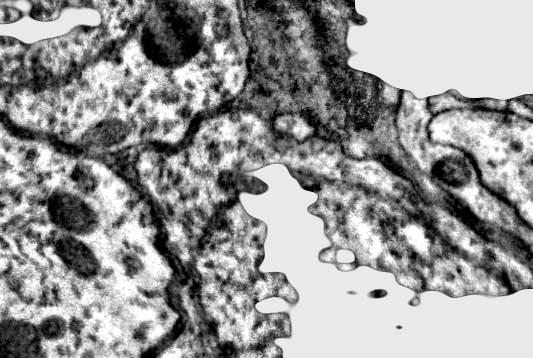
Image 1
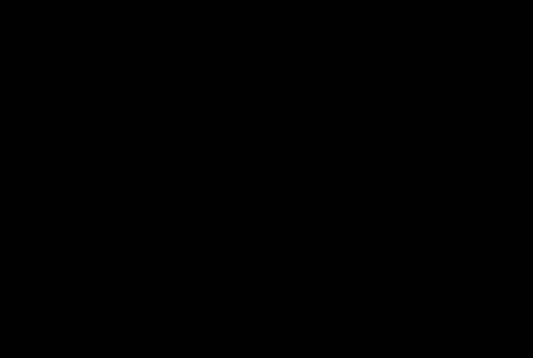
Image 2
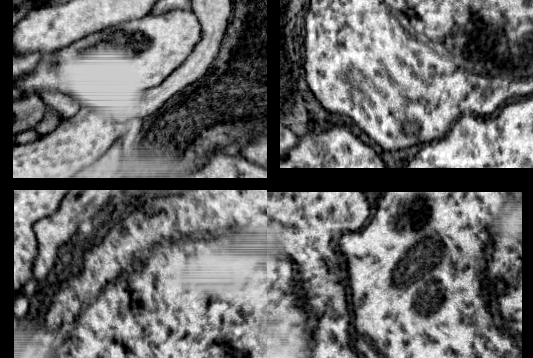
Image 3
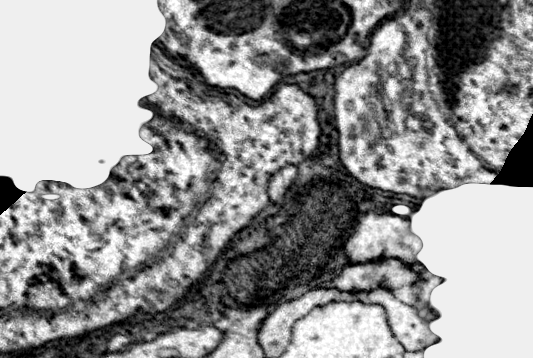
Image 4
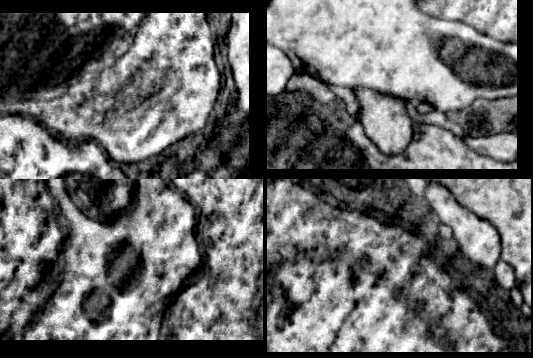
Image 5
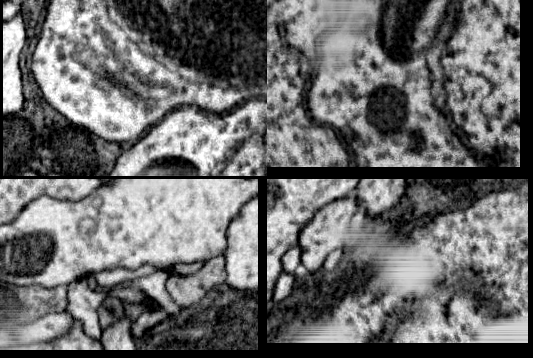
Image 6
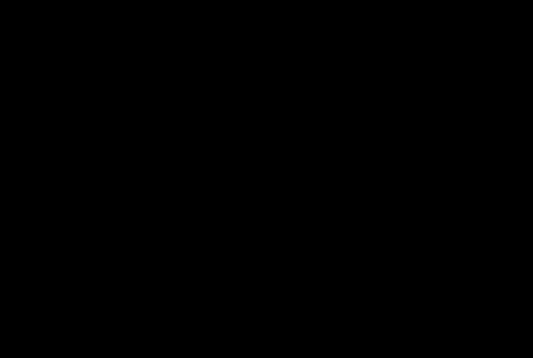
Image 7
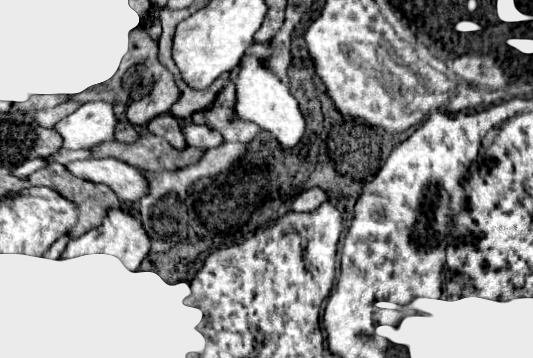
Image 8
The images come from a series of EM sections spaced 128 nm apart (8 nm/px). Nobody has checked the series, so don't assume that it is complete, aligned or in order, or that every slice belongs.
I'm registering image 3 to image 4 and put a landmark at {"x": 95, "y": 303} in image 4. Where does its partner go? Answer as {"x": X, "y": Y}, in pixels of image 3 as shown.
{"x": 98, "y": 308}

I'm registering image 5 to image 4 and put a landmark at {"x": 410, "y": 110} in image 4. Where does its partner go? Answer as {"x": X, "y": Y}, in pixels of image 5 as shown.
{"x": 133, "y": 80}

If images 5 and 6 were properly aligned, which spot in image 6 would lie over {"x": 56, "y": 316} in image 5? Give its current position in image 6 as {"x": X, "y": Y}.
{"x": 458, "y": 142}

